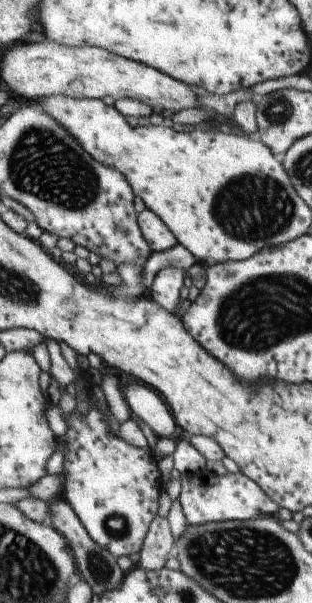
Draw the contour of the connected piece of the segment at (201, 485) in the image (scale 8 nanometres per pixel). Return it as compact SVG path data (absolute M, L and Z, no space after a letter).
M241 471L217 476L214 472L197 472L194 475L181 474L179 502L188 524L201 526L211 522L245 520L259 516L275 515L281 510L277 502L255 482Z

